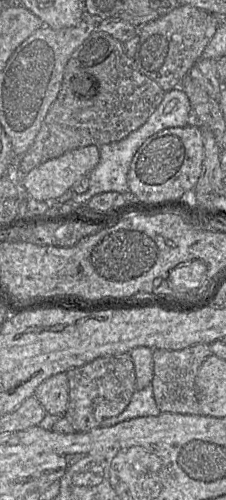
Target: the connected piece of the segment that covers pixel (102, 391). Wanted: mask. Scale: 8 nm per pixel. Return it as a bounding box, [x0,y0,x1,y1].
[64,353,136,432]

